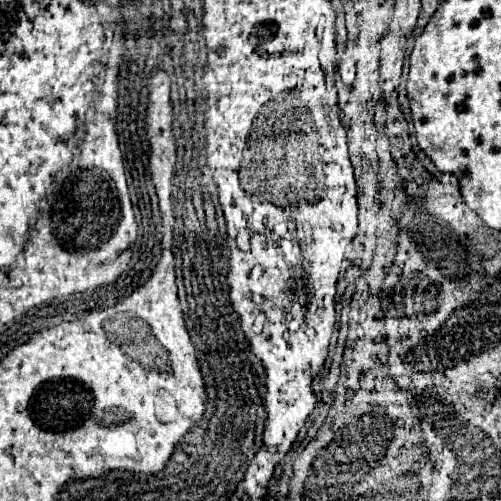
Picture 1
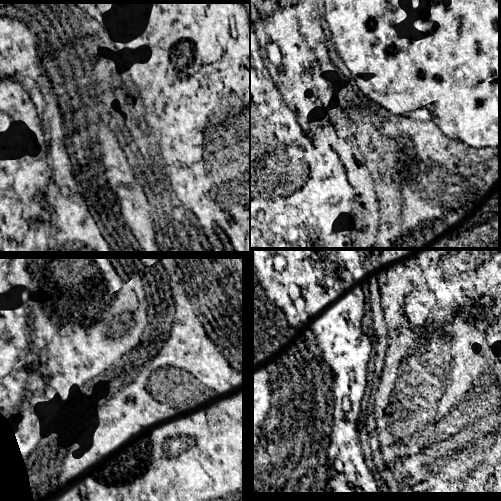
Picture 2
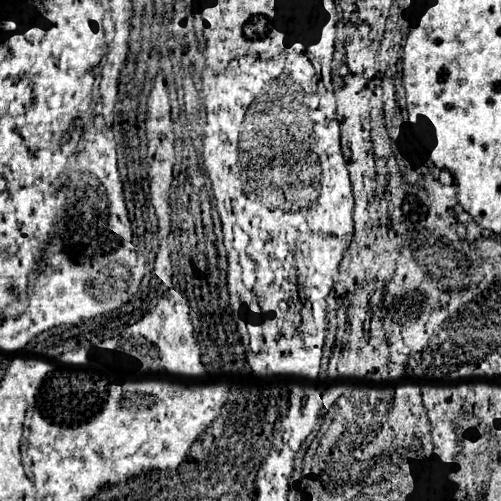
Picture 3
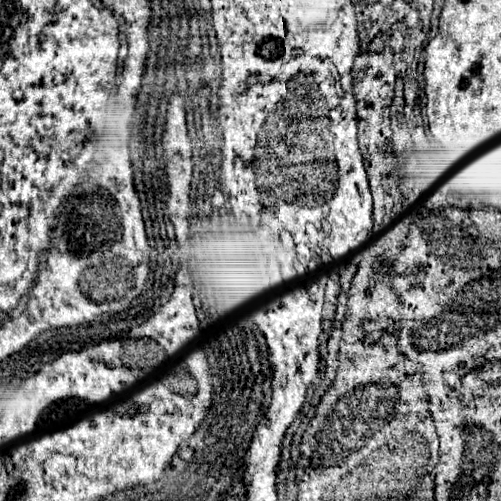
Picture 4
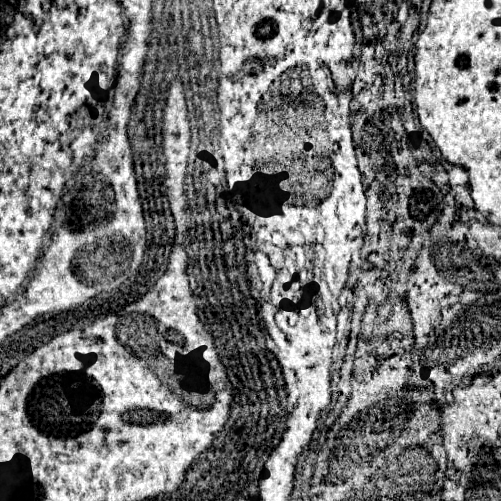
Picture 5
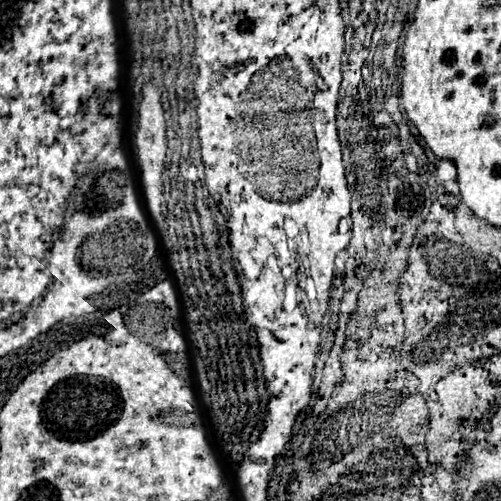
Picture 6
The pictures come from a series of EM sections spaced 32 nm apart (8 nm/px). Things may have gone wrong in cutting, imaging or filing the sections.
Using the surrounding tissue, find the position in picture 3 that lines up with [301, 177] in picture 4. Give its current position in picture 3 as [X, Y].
[286, 182]

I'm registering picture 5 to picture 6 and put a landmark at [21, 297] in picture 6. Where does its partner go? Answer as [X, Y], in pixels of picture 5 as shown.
[3, 294]

